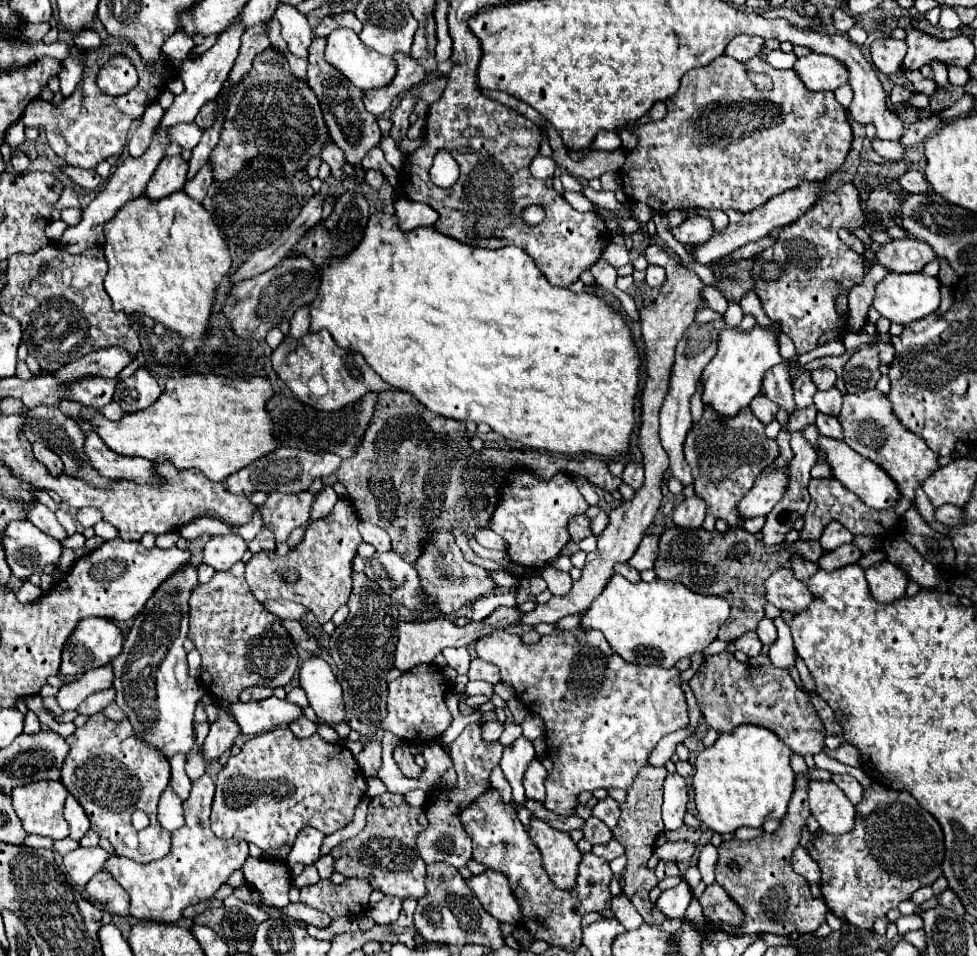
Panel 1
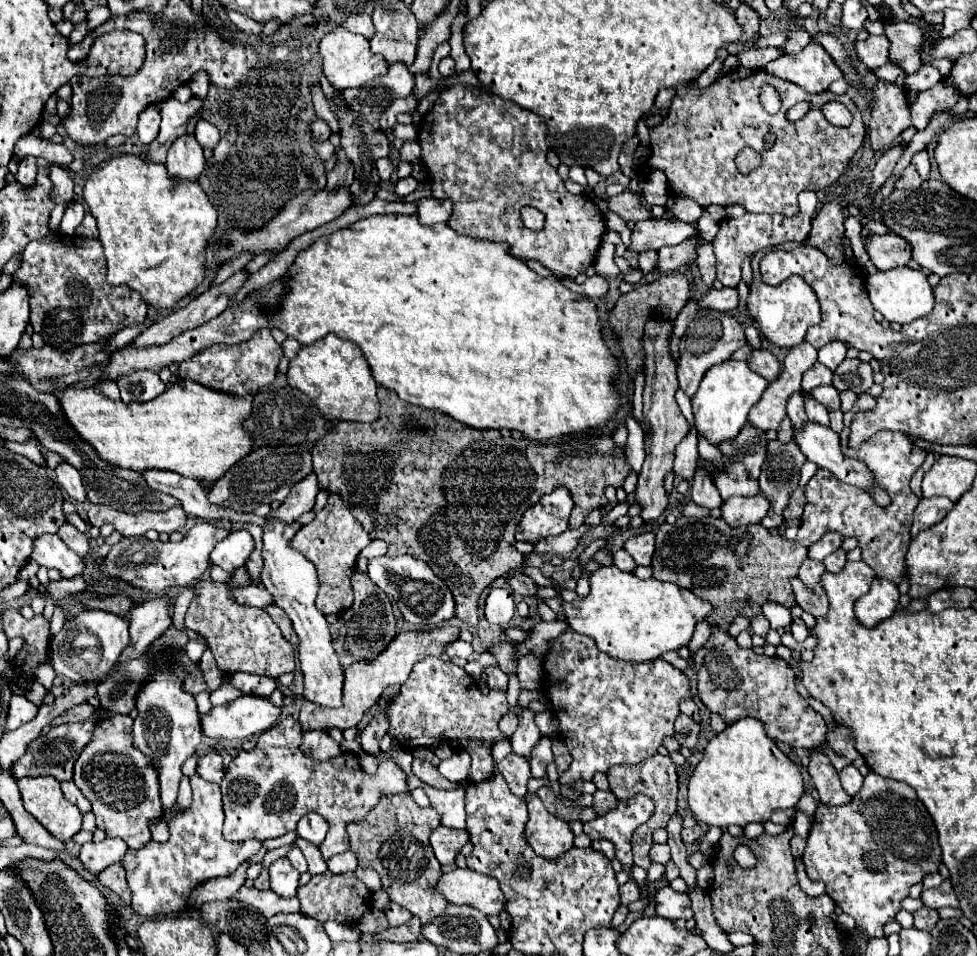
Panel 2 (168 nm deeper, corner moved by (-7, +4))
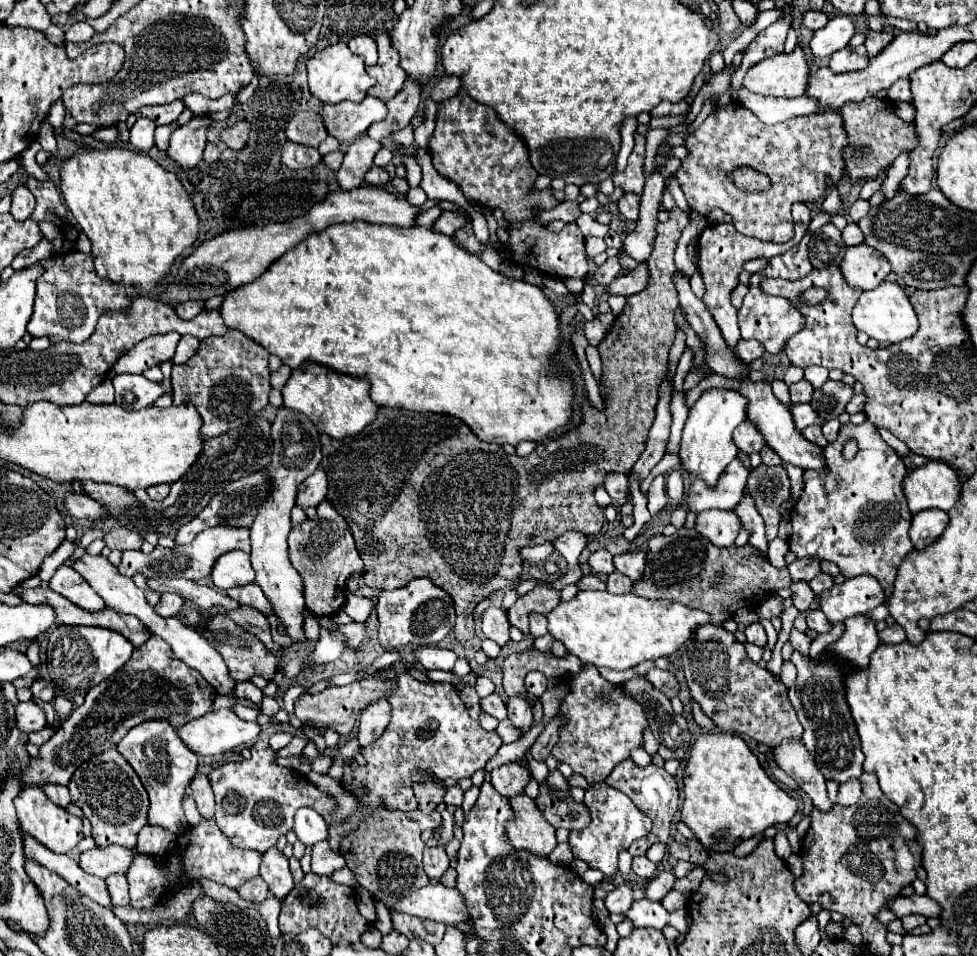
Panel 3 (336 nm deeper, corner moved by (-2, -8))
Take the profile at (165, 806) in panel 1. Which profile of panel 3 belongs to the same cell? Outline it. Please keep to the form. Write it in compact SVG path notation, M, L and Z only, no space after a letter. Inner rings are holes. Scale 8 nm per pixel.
M164 720L144 722L144 724L134 726L124 736L124 740L118 742L118 750L132 764L132 768L140 776L144 788L148 790L148 796L150 796L148 822L164 826L164 828L172 830L174 834L180 834L182 828L188 826L180 802L186 792L186 786L190 784L190 780L196 774L198 756L186 744L182 744L176 728L172 728Z

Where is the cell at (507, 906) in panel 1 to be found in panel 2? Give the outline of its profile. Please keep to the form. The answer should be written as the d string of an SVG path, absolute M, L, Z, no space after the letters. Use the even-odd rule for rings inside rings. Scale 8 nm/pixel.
M455 868L445 872L437 880L435 890L451 904L467 904L487 916L503 912L505 902L497 880L469 868Z

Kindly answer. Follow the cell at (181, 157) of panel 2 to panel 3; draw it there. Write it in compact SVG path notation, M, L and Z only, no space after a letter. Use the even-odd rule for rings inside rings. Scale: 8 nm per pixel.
M196 114L188 124L180 126L168 146L168 156L184 170L196 168L202 162L202 152L206 146L206 130L212 122L204 114Z

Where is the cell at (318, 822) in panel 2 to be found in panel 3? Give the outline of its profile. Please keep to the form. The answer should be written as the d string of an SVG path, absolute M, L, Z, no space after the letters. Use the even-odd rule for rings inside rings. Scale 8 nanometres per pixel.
M300 808L296 812L294 832L296 832L298 840L304 846L314 846L318 842L328 842L330 840L326 820L318 812L314 812L310 808Z

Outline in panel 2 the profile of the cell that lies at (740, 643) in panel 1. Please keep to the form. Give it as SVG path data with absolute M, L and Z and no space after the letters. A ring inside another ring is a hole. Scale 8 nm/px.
M759 614L759 616L755 616L755 620L751 620L751 632L753 634L759 634L759 636L767 636L767 632L769 632L769 622L767 622L767 618L763 616L763 614Z

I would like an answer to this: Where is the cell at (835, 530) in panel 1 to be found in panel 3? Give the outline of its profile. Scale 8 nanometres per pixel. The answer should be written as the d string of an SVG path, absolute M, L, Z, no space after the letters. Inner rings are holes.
M800 558L788 564L792 580L812 580L820 574L820 558Z

